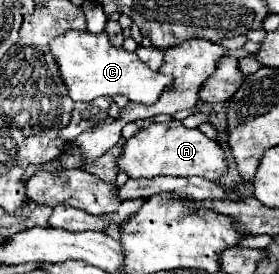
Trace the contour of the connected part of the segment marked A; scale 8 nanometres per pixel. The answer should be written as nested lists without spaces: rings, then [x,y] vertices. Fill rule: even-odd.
[[[170,120],[164,124],[150,124],[142,128],[124,146],[118,158],[120,170],[130,178],[154,178],[154,176],[200,176],[208,180],[218,180],[226,170],[228,162],[222,146],[202,134],[198,128],[184,128],[182,122]]]

